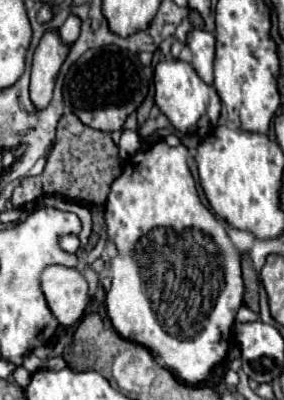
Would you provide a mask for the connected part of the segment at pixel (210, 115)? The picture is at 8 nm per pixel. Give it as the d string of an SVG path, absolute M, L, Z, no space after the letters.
M179 59L157 63L157 67L155 67L155 103L161 109L161 113L165 113L167 119L173 123L173 127L181 133L191 133L195 127L213 127L213 125L217 125L219 113L221 113L221 99L219 99L215 87L207 85L197 75L197 71L193 69L191 63L185 63Z

